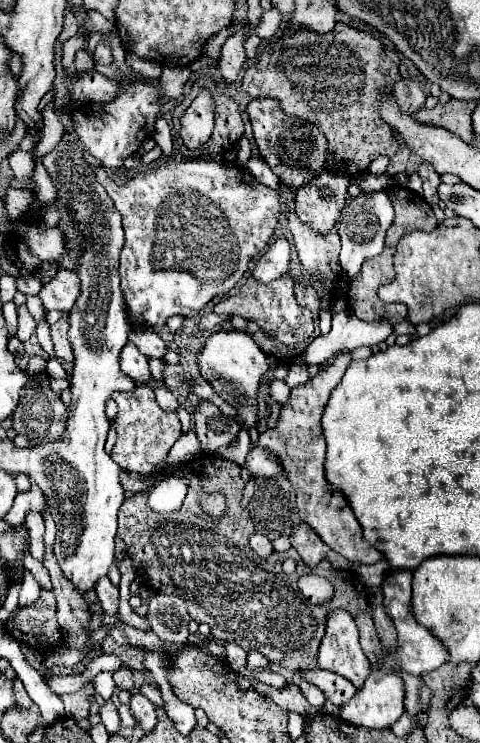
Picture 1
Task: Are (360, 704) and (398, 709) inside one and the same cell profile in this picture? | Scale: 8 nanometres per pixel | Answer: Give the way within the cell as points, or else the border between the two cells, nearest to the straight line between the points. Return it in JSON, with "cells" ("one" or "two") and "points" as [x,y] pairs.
{"cells":"one","points":[[366,699],[391,703]]}

